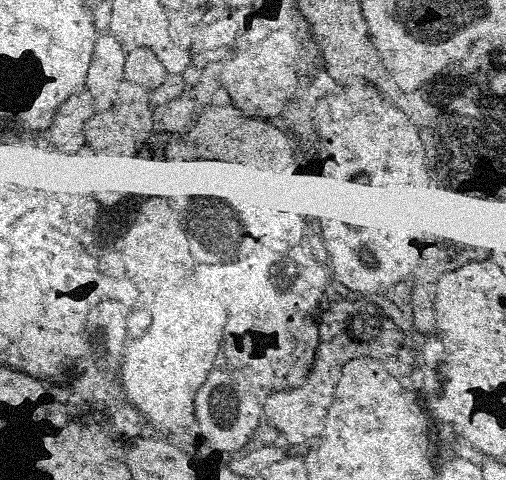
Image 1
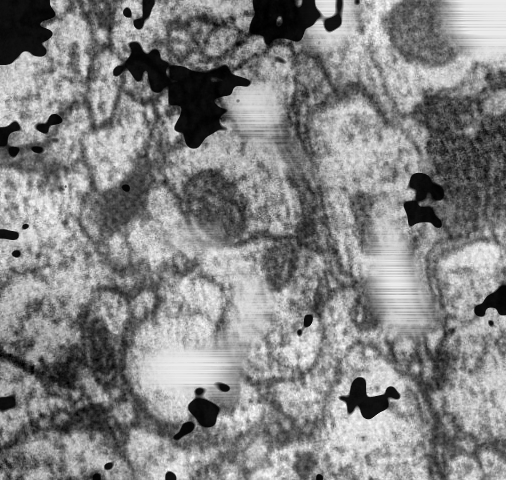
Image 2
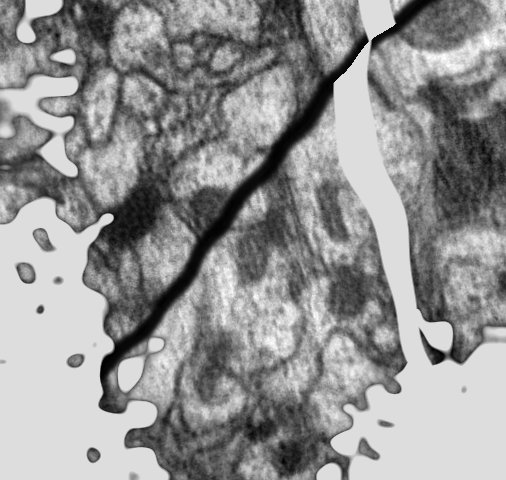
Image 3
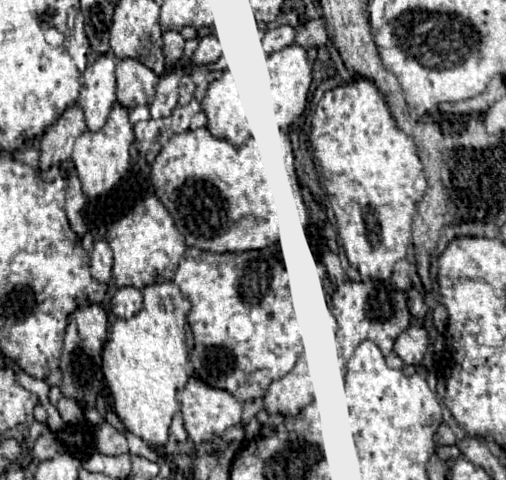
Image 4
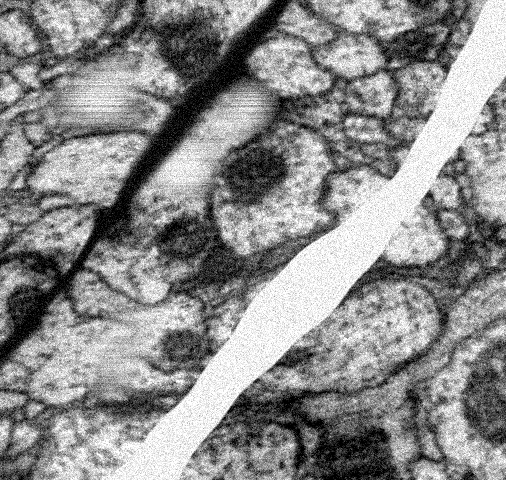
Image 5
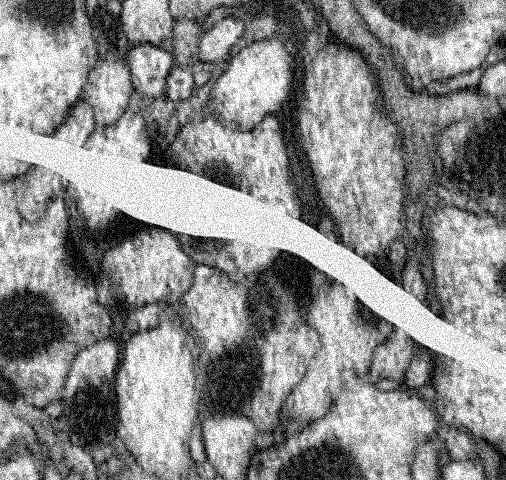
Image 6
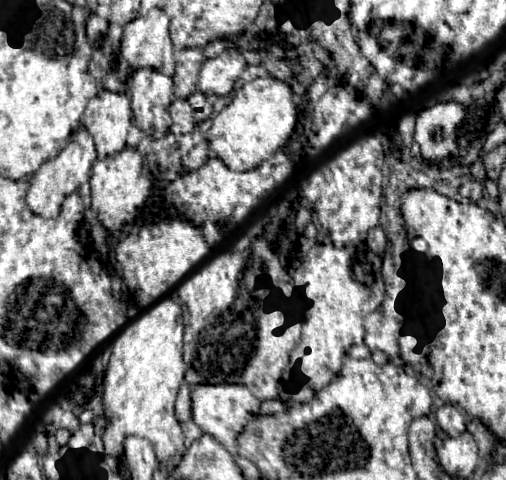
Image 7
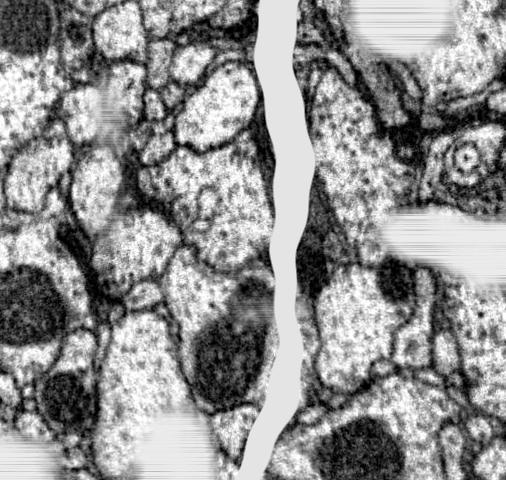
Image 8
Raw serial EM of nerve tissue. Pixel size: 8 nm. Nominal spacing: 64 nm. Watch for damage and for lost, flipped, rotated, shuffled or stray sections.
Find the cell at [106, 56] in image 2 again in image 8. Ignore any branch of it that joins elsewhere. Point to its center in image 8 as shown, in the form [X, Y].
[82, 108]

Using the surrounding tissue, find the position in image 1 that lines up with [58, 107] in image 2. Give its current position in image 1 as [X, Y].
[59, 94]

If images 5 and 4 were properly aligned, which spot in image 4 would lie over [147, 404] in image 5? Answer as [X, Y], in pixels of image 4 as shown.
[441, 338]

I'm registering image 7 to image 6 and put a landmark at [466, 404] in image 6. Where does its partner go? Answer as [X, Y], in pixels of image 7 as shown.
[460, 383]

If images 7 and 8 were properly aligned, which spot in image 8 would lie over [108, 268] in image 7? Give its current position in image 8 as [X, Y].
[86, 259]

